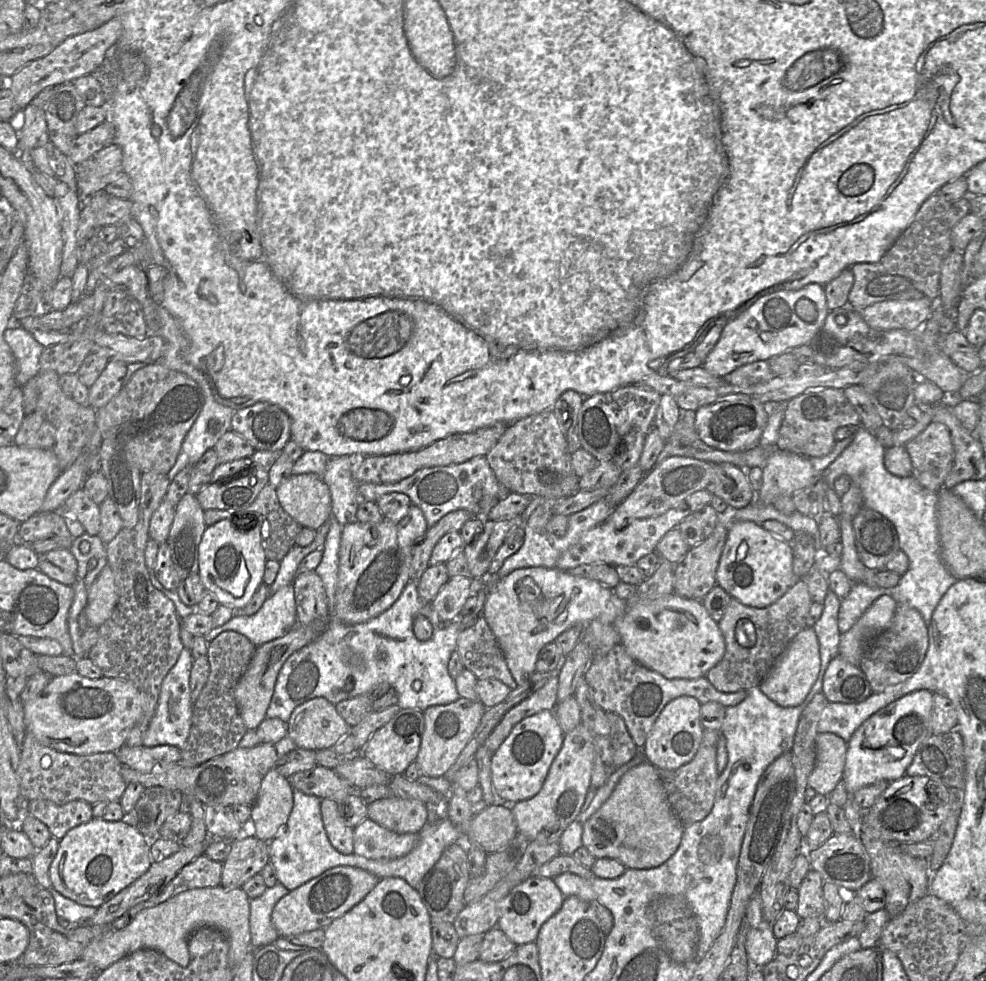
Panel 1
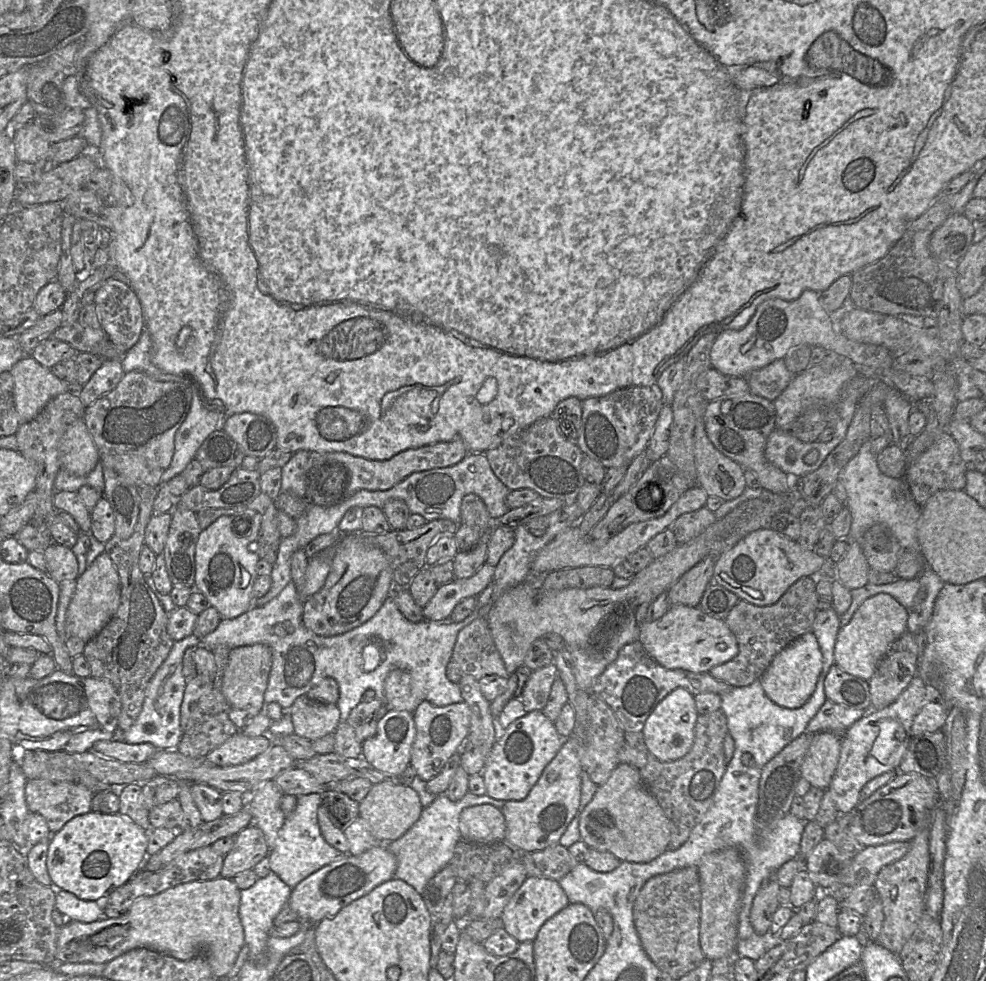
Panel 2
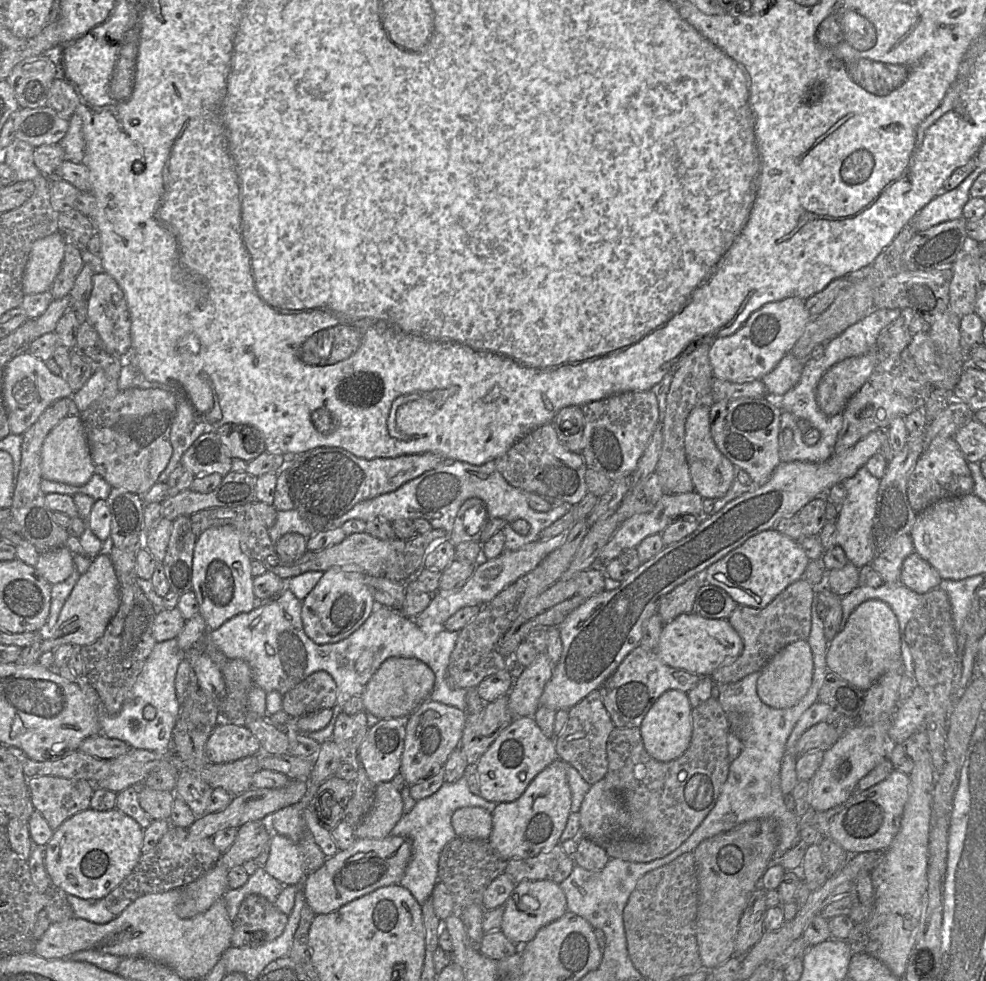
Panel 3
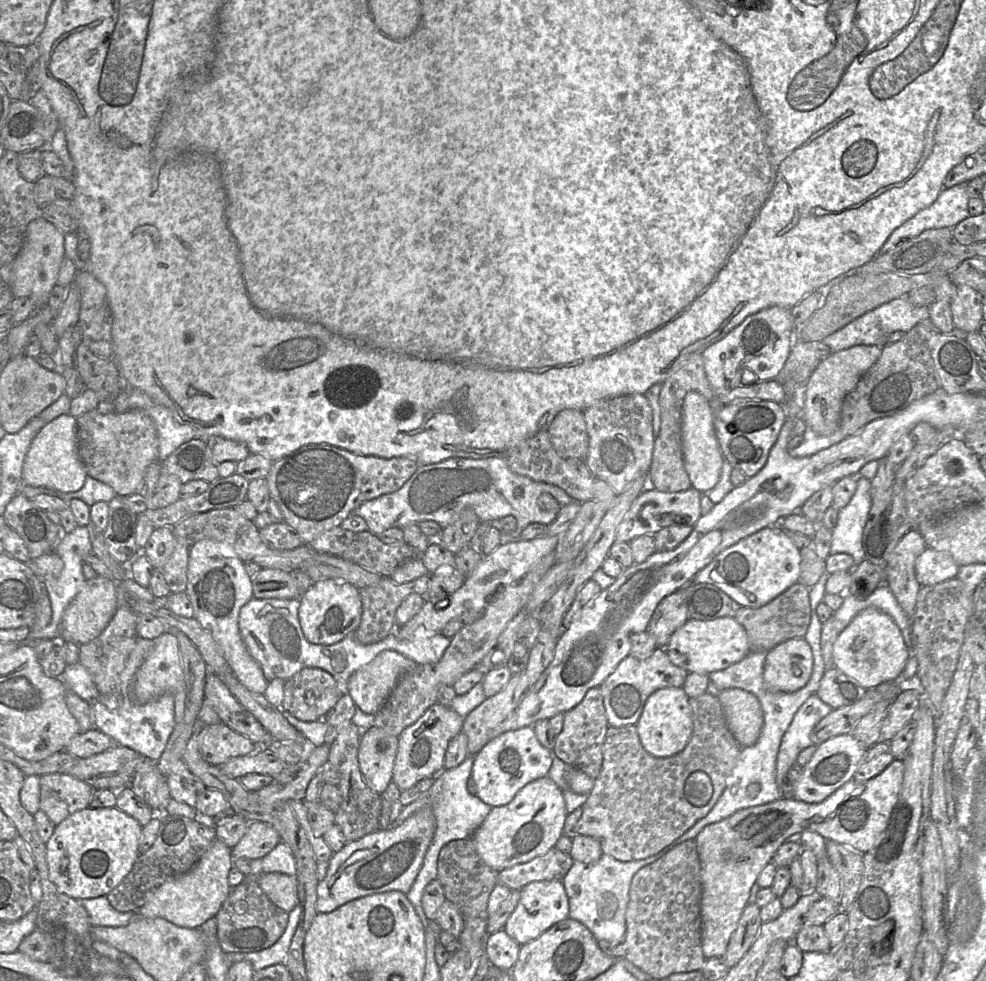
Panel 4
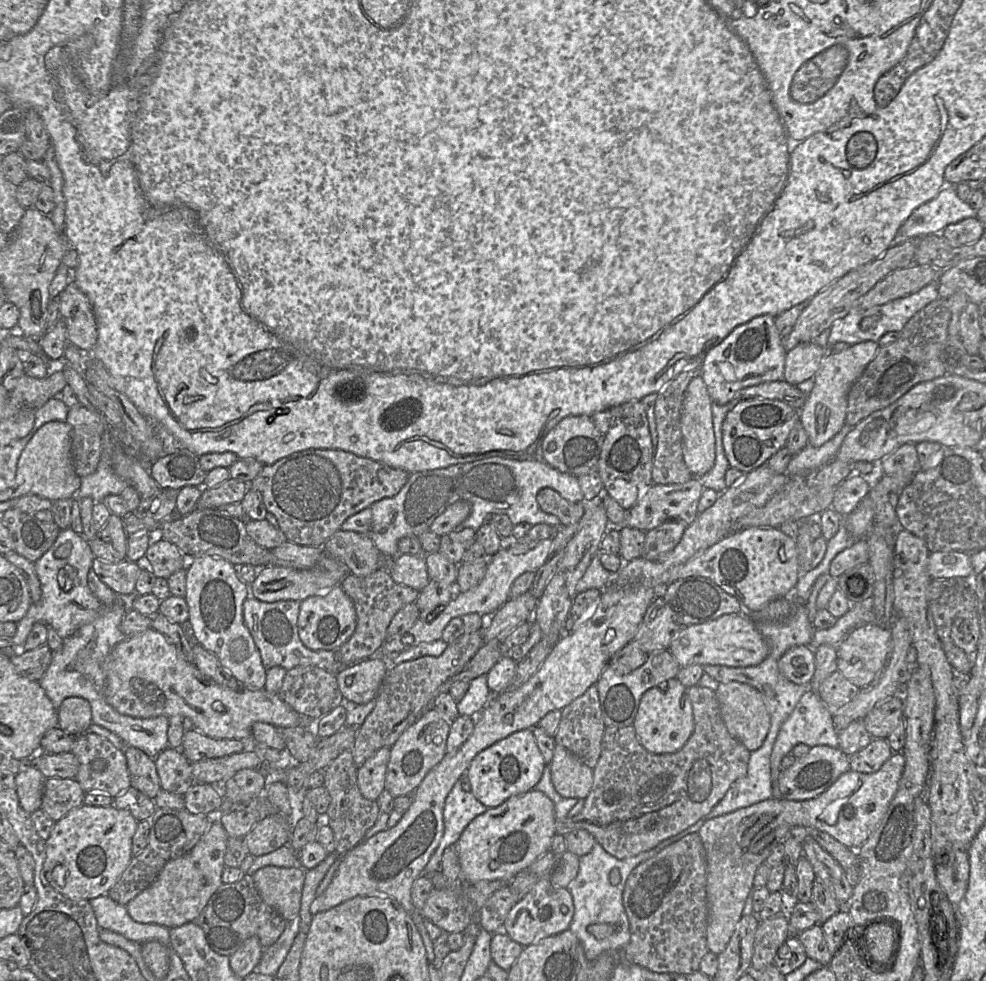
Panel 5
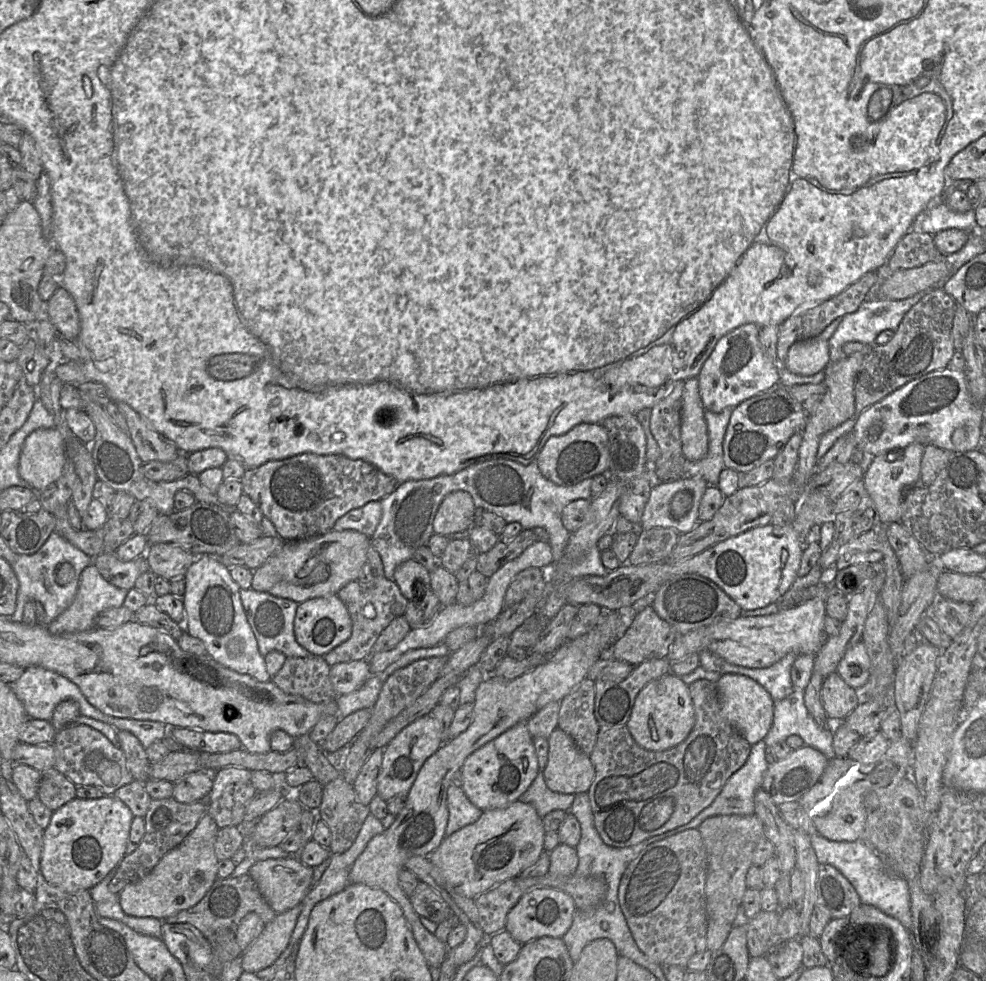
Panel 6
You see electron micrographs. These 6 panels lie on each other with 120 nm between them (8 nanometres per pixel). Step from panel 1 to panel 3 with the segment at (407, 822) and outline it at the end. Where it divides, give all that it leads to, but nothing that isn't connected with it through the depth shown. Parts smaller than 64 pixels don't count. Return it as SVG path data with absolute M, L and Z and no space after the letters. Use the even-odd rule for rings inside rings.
M392 782L377 784L371 810L355 828L355 836L361 839L383 839L391 834L404 813L401 793Z

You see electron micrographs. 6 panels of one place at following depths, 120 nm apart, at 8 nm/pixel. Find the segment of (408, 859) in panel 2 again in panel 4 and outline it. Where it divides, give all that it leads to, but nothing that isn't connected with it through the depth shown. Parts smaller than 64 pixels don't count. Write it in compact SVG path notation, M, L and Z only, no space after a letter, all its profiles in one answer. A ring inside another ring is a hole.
M467 756L461 764L452 769L442 770L434 779L432 787L422 794L414 802L404 806L398 818L391 823L391 828L398 827L412 814L419 810L430 807L436 821L435 833L431 844L425 854L422 867L407 894L408 900L413 905L425 931L428 927L428 918L422 908L422 895L425 887L437 879L438 856L442 847L452 840L470 838L475 830L482 824L491 810L491 806L483 802L477 795L467 791L466 783L471 776L474 756Z

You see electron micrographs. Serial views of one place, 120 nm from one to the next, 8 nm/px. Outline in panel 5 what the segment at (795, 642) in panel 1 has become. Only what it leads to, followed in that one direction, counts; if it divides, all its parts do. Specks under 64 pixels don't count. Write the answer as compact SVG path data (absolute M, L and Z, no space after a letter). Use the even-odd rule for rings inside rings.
M810 645L790 648L779 659L778 669L785 678L795 684L809 683L815 671L815 649Z

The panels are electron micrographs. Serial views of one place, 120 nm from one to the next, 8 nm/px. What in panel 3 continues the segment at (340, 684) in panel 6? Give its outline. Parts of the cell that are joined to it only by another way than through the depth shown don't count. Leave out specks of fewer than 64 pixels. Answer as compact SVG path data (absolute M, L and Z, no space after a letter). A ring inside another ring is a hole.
M390 657L372 675L361 695L364 710L379 719L407 719L424 700L429 698L434 682L435 674L424 662L416 658Z

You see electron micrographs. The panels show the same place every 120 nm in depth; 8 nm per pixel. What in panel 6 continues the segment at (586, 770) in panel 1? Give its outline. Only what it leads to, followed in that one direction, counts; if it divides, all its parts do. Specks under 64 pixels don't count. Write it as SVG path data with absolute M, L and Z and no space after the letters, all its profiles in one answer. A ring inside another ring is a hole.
M517 800L501 808L485 810L474 823L445 836L429 859L451 888L475 899L532 866L544 851L544 835L542 818L535 808Z

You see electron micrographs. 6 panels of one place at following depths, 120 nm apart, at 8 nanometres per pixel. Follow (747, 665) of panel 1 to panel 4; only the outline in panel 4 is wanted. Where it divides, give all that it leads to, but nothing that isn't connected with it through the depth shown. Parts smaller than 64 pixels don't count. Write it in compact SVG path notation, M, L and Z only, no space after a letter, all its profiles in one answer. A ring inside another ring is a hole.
M798 581L769 603L759 608L740 607L734 619L746 631L750 651L769 652L793 638L803 638L810 624L809 588Z

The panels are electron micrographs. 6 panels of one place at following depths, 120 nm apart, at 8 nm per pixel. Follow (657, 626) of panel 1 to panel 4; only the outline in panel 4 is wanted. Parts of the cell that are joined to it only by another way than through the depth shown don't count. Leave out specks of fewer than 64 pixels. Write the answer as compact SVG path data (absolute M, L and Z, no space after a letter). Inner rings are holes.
M720 617L712 620L688 619L671 635L665 651L671 662L688 673L709 675L741 661L750 652L745 629L734 617Z

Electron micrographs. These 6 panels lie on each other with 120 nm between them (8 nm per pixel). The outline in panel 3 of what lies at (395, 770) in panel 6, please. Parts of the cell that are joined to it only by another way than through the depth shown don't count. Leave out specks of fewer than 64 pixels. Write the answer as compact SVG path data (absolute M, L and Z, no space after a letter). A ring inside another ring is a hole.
M431 699L424 700L405 720L406 735L400 773L406 785L421 783L440 771L451 752L460 744L466 711Z

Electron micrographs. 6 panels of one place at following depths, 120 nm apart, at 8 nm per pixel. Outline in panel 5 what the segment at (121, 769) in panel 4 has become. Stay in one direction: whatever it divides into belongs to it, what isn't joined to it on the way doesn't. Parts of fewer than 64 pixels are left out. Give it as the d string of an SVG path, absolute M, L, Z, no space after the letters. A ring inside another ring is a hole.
M39 751L30 761L44 777L75 778L79 770L79 761L72 752L46 753Z

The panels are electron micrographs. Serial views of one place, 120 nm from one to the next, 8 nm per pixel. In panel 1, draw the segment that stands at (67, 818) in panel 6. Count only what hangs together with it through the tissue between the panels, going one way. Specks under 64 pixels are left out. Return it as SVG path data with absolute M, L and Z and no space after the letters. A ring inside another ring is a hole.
M93 817L70 829L60 840L50 868L52 887L60 894L84 906L100 907L122 889L142 876L151 865L150 840L124 820L106 821Z

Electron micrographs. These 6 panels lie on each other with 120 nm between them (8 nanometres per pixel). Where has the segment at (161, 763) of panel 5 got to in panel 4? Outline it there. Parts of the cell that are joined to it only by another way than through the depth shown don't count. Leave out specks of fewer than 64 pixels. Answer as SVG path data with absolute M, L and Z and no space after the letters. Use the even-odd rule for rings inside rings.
M183 759L166 775L171 798L195 807L198 795L206 788L187 767Z

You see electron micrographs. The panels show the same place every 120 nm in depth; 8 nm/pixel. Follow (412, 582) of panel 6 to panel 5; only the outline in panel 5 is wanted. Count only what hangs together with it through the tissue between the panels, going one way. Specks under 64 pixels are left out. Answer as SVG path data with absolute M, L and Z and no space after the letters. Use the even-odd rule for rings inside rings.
M398 555L383 568L390 572L394 582L413 588L419 593L430 581L424 557L421 556Z

